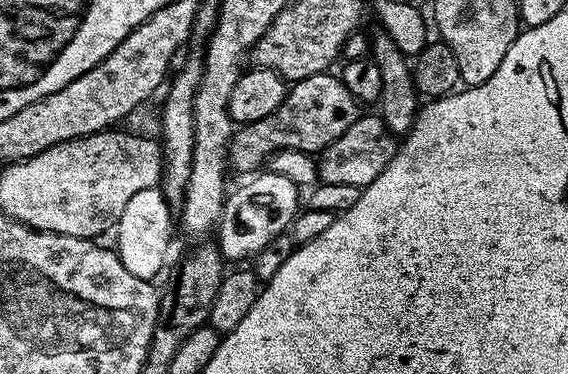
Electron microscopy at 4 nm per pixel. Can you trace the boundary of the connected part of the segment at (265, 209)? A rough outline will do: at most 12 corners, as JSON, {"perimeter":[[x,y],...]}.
{"perimeter":[[263,170],[224,200],[227,262],[250,261],[301,211],[301,189]]}

